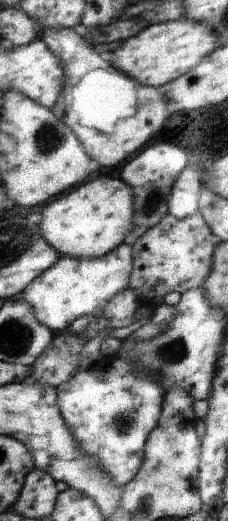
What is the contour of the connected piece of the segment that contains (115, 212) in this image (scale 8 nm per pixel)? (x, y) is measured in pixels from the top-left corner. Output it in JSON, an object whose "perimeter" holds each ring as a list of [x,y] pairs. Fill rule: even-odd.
{"perimeter":[[[98,176],[94,180],[88,180],[82,186],[74,188],[72,192],[60,196],[58,200],[46,204],[40,210],[40,216],[43,216],[44,240],[52,245],[52,248],[59,252],[59,256],[72,258],[102,258],[110,254],[115,248],[122,246],[124,238],[134,227],[135,216],[135,193],[134,189],[121,178],[112,180],[106,176]]]}

